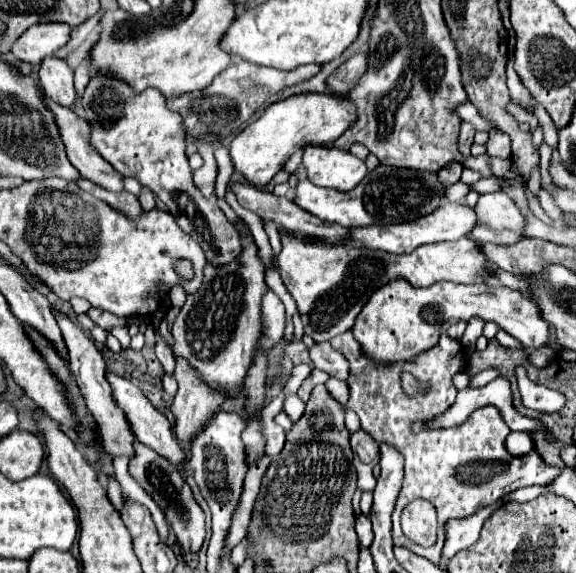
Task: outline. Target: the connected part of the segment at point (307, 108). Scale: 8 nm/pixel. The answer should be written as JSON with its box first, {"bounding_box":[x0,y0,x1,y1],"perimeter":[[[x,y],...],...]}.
{"bounding_box":[231,93,355,189],"perimeter":[[[305,93],[273,103],[255,123],[251,123],[233,139],[231,143],[233,171],[241,173],[249,183],[261,189],[269,185],[273,175],[297,149],[305,147],[307,143],[331,145],[335,137],[339,137],[347,129],[347,123],[351,123],[351,119],[355,119],[355,107],[351,107],[351,103],[343,99],[343,95]]]}

